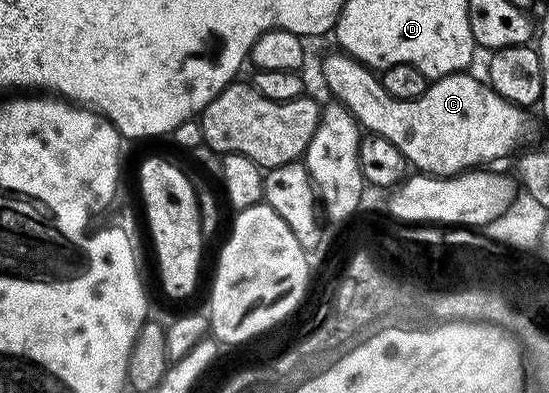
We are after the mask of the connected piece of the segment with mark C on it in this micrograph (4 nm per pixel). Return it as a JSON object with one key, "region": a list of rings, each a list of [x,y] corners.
{"region":[[[335,53],[326,55],[320,66],[329,92],[336,97],[333,99],[338,100],[339,105],[345,106],[365,131],[373,135],[388,135],[390,144],[397,146],[411,165],[419,163],[429,170],[471,171],[481,164],[488,164],[484,162],[492,162],[495,158],[510,153],[524,134],[525,111],[495,94],[487,81],[480,79],[479,82],[472,72],[448,74],[444,78],[437,78],[424,89],[422,96],[414,100],[398,100],[386,92],[383,81],[369,67],[363,66],[359,60],[346,53]]]}

